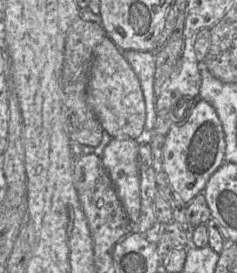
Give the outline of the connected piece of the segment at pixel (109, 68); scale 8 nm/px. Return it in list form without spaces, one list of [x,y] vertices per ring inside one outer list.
[[[107,36],[94,48],[86,100],[104,131],[112,138],[135,140],[144,131],[146,111],[139,79],[125,59],[123,51]]]

